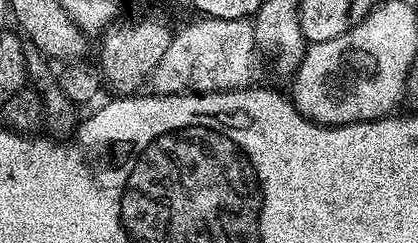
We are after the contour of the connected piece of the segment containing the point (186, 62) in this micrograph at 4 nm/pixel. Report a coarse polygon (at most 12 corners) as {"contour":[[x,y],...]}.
{"contour":[[197,18],[176,31],[149,88],[232,92],[255,76],[254,26]]}

